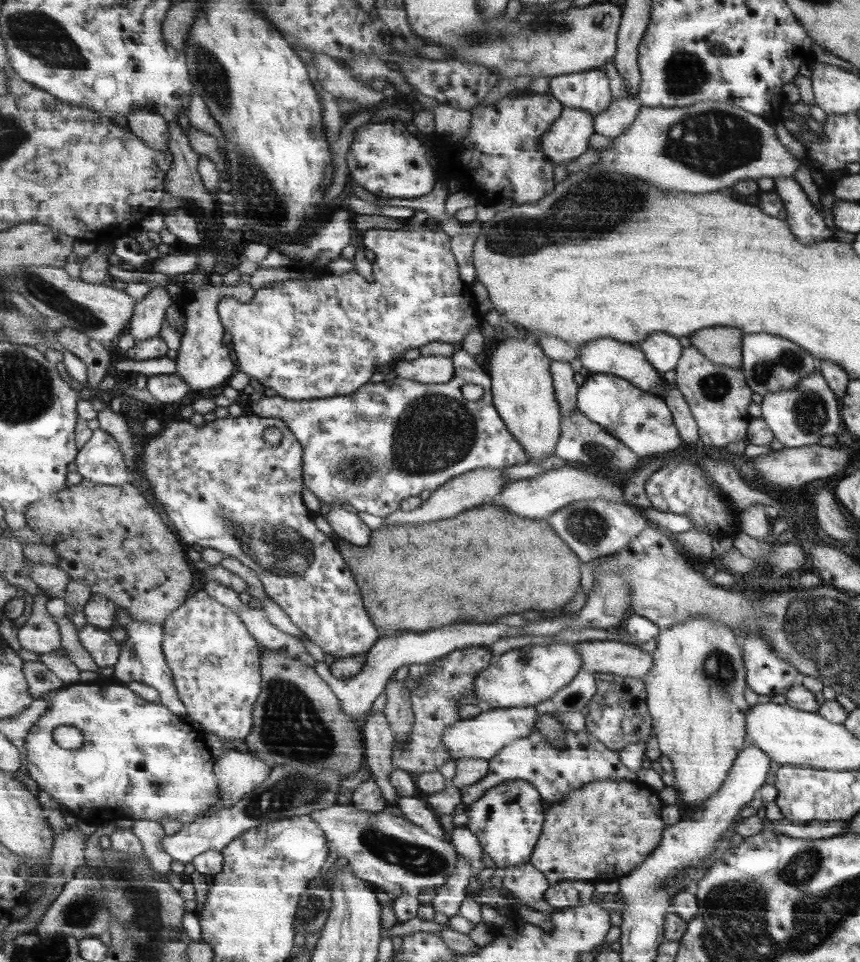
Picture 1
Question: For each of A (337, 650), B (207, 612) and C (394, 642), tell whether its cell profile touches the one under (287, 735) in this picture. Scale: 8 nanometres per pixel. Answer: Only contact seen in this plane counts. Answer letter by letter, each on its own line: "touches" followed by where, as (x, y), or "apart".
A: apart
B: touches (258, 696)
C: touches (337, 696)

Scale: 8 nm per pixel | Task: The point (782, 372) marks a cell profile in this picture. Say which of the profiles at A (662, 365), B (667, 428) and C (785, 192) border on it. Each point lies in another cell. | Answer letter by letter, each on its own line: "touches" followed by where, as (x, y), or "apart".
A: apart
B: apart
C: apart

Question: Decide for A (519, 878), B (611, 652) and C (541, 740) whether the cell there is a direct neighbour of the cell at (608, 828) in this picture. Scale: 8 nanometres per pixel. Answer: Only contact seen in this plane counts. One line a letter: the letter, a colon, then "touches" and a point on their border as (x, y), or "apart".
A: touches (542, 873)
B: apart
C: touches (590, 783)

